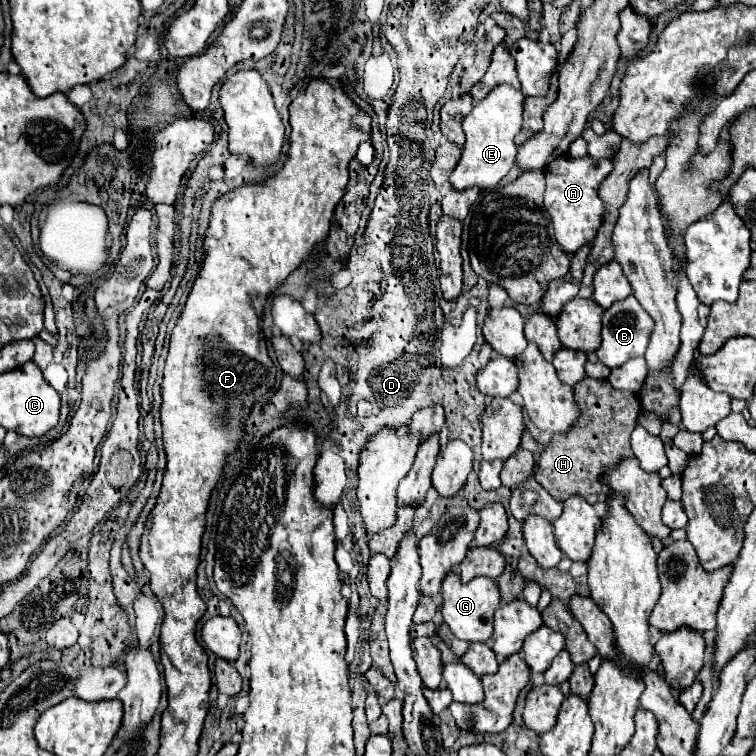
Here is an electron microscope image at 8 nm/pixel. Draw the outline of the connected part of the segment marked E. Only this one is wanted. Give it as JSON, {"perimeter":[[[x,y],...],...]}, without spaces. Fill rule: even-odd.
{"perimeter":[[[499,84],[463,118],[463,132],[467,136],[467,142],[463,146],[461,160],[449,178],[455,190],[463,190],[469,186],[493,188],[513,168],[517,156],[517,146],[513,140],[521,130],[523,100],[525,96],[521,94],[521,90],[509,84]]]}

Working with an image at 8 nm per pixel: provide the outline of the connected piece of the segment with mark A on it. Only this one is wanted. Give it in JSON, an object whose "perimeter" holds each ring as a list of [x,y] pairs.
{"perimeter":[[[559,156],[545,168],[545,208],[551,214],[555,238],[563,252],[569,256],[577,252],[583,244],[591,244],[599,224],[603,222],[603,202],[599,200],[599,184],[607,172],[611,172],[613,164],[607,158],[571,158]]]}

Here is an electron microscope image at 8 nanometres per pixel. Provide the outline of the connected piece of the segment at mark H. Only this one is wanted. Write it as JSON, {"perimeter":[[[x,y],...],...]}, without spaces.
{"perimeter":[[[583,378],[573,386],[581,416],[565,436],[555,434],[543,450],[535,470],[535,480],[557,500],[563,502],[573,494],[583,496],[589,504],[607,500],[607,484],[603,482],[607,468],[615,468],[621,460],[633,458],[629,436],[637,424],[641,402],[633,392],[615,390],[607,380]]]}

